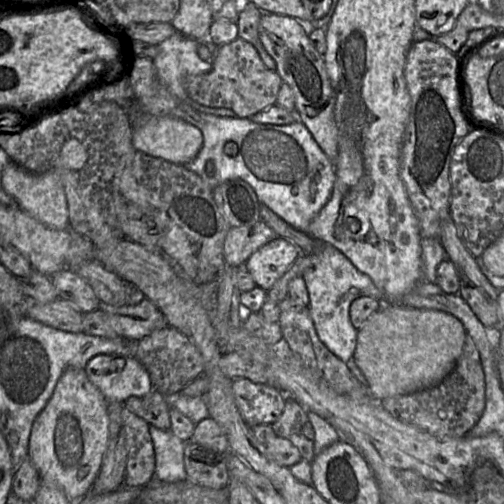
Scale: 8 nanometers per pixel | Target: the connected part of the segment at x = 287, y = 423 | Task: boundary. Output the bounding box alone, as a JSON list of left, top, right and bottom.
[272,397,315,462]

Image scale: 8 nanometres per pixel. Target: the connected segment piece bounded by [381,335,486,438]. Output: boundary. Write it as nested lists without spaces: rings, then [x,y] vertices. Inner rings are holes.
[[[469,335],[466,336],[462,354],[454,370],[437,386],[406,395],[382,399],[382,406],[393,416],[412,424],[438,438],[458,438],[468,434],[481,418],[486,405],[485,374],[479,350]]]

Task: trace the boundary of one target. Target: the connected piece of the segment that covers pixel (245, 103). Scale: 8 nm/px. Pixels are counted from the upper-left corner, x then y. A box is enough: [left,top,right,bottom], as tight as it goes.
[185,38,282,119]

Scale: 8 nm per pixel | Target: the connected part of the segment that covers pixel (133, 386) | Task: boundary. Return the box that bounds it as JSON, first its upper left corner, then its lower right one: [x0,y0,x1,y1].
[84,354,154,403]

